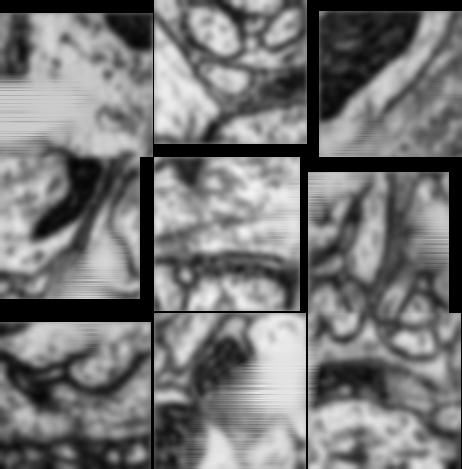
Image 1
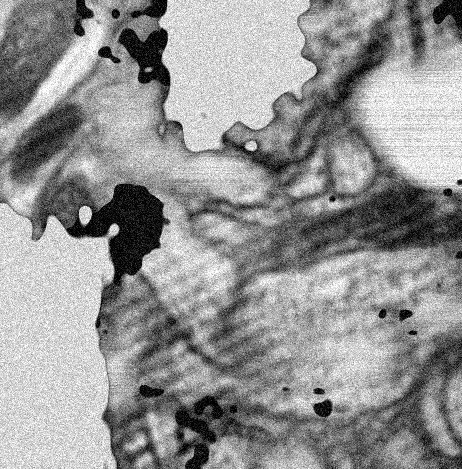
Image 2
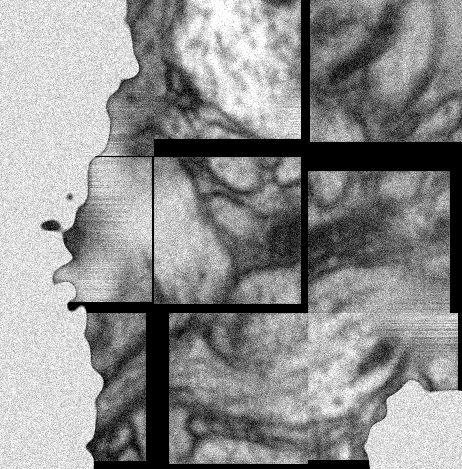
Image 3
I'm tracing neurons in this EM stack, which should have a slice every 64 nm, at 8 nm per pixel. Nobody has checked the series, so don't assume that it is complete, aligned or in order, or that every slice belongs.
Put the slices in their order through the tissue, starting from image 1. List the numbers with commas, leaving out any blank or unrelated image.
1, 3, 2

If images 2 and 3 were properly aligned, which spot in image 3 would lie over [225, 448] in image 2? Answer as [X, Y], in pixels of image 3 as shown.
[245, 453]

